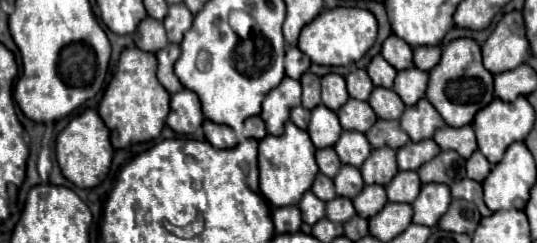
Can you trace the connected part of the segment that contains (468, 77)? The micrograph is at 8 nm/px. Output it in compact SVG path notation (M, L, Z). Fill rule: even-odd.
M459 38L449 42L443 48L441 62L429 70L429 88L427 94L431 94L431 102L445 120L447 126L467 126L473 122L477 110L481 106L487 106L493 102L493 74L483 66L481 62L481 50L475 40L471 38Z

